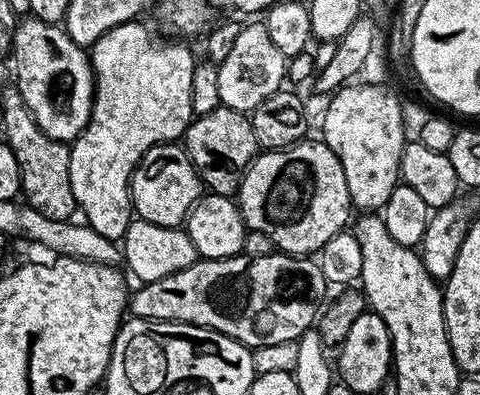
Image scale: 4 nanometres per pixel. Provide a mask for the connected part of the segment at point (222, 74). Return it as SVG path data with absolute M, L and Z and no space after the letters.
M264 23L245 24L238 31L238 39L234 39L234 48L230 55L219 62L216 74L221 106L248 115L285 84L286 58L270 39L270 31Z

